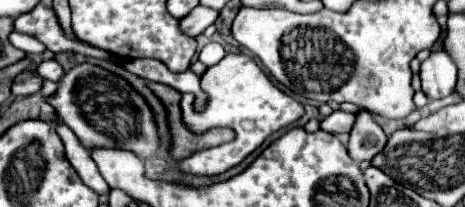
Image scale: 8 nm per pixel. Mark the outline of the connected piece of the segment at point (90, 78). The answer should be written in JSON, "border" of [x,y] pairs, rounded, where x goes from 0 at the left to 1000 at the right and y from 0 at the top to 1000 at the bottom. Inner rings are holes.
{"border":[[[172,309],[133,367],[125,444],[99,473],[99,493],[120,522],[125,560],[133,560],[133,589],[172,667],[185,725],[206,705],[232,705],[271,715],[305,773],[331,754],[331,715],[340,705],[340,647],[327,531],[271,386],[245,357],[232,357],[202,309]]]}

